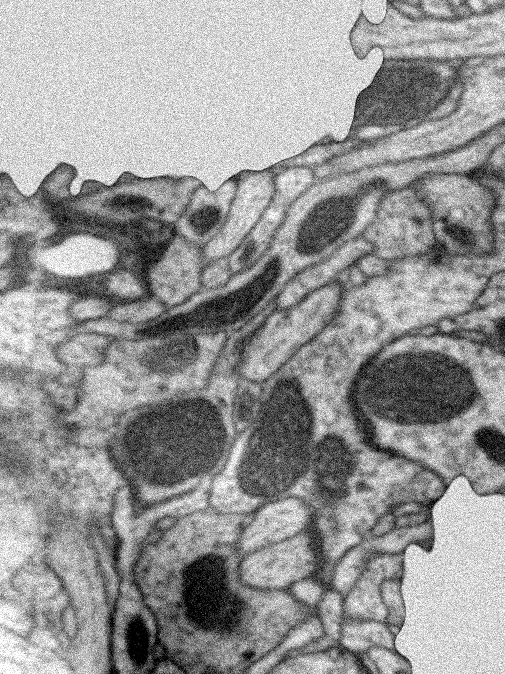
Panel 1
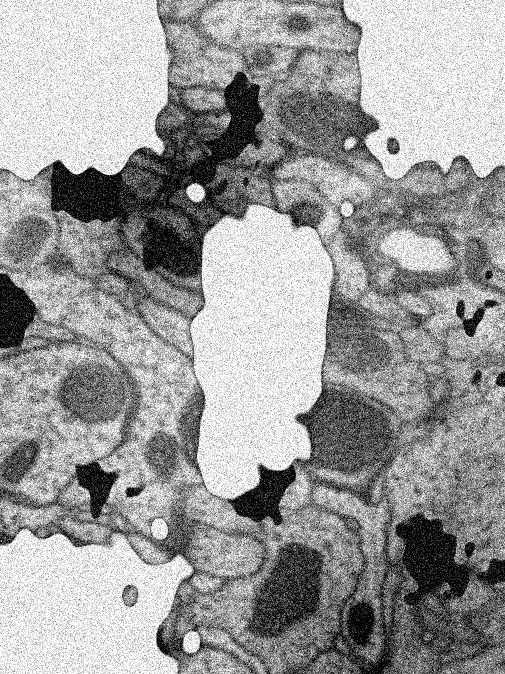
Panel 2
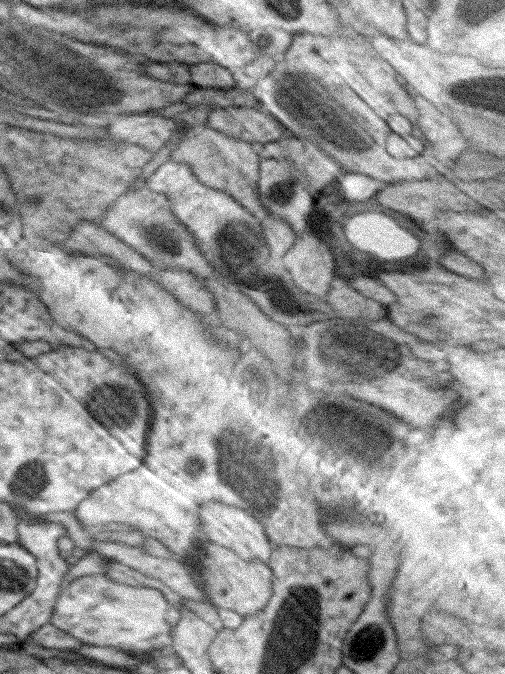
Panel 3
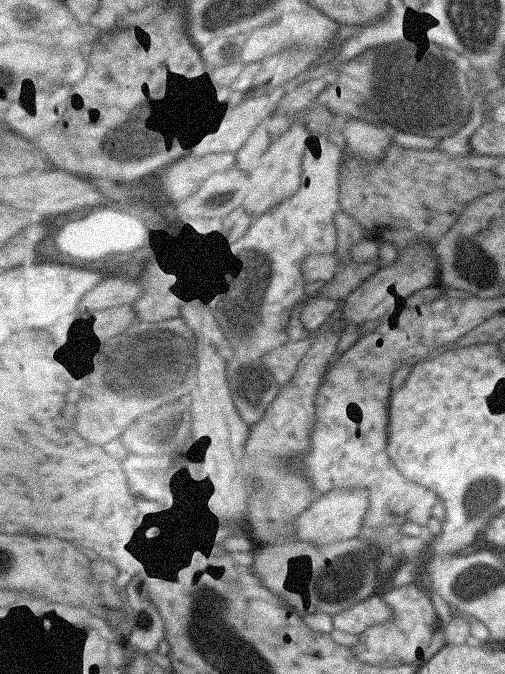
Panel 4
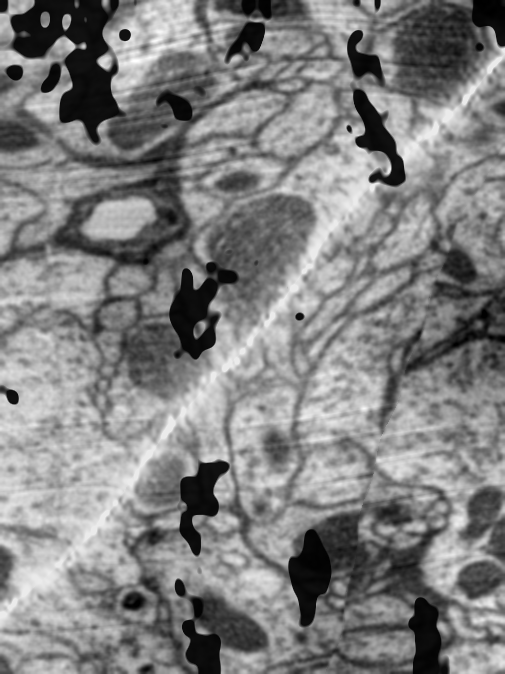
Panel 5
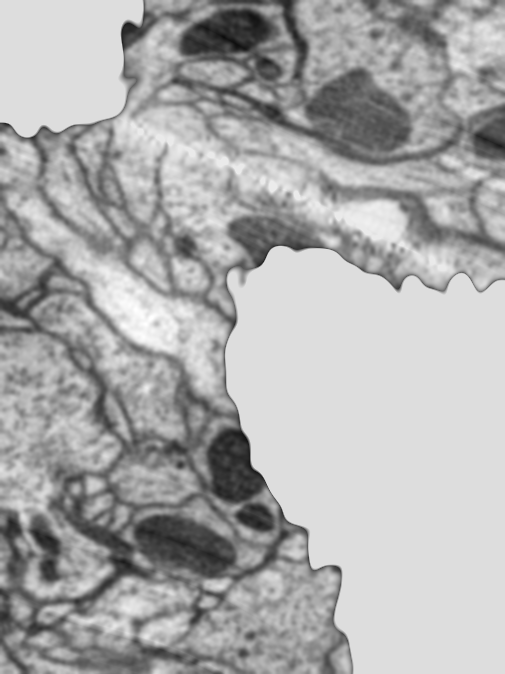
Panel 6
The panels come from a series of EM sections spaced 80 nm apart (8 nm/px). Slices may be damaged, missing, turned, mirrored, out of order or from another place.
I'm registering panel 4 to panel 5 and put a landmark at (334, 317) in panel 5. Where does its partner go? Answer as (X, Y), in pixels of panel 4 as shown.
(328, 350)

